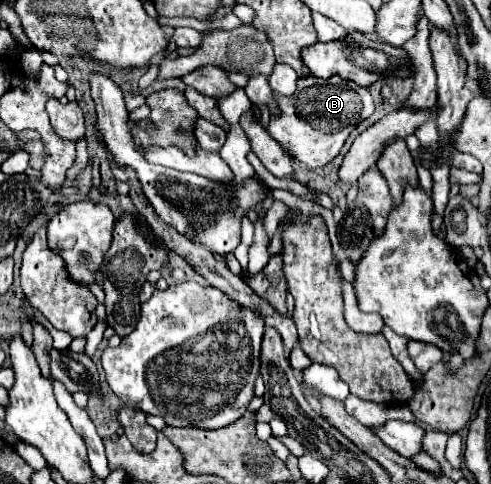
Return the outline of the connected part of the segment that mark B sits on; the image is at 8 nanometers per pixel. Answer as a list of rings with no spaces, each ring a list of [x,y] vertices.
[[[304,77],[298,79],[296,95],[284,97],[274,93],[274,97],[278,97],[278,105],[282,105],[282,117],[272,117],[268,131],[284,151],[310,169],[328,165],[340,153],[352,129],[374,113],[370,91],[340,77]]]

